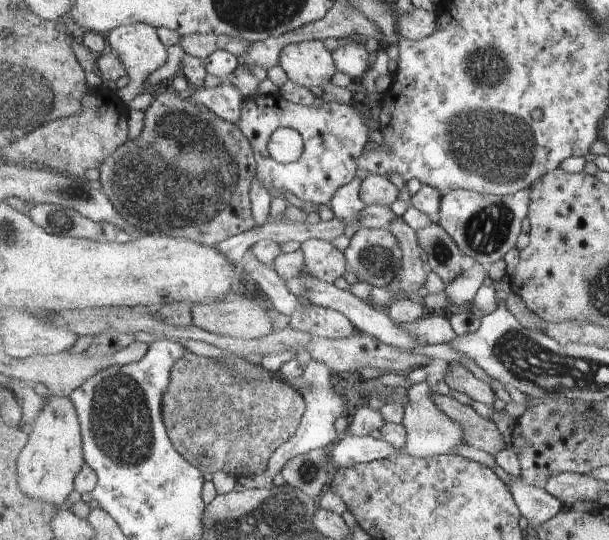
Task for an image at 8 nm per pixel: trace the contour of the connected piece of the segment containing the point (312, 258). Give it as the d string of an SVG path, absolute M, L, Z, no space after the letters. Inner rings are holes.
M309 239L301 246L304 264L312 276L327 283L336 282L346 274L348 262L345 251L324 239Z

